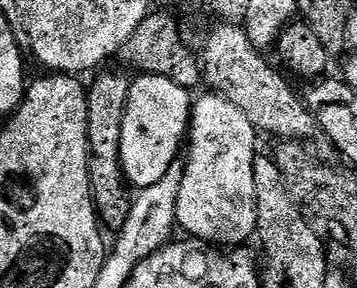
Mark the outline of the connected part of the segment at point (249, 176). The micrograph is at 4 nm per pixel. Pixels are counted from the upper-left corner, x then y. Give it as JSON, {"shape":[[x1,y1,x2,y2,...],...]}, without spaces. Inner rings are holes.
{"shape":[[213,90,207,93,199,100,197,97,190,109,184,178,176,198,177,227,181,231,183,228,187,237,204,240,207,244,240,246,258,230,254,158,260,152,260,133,236,102]]}

